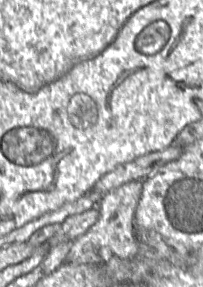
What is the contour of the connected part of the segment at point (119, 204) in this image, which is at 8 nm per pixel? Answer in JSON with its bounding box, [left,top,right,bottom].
[66,180,143,264]

